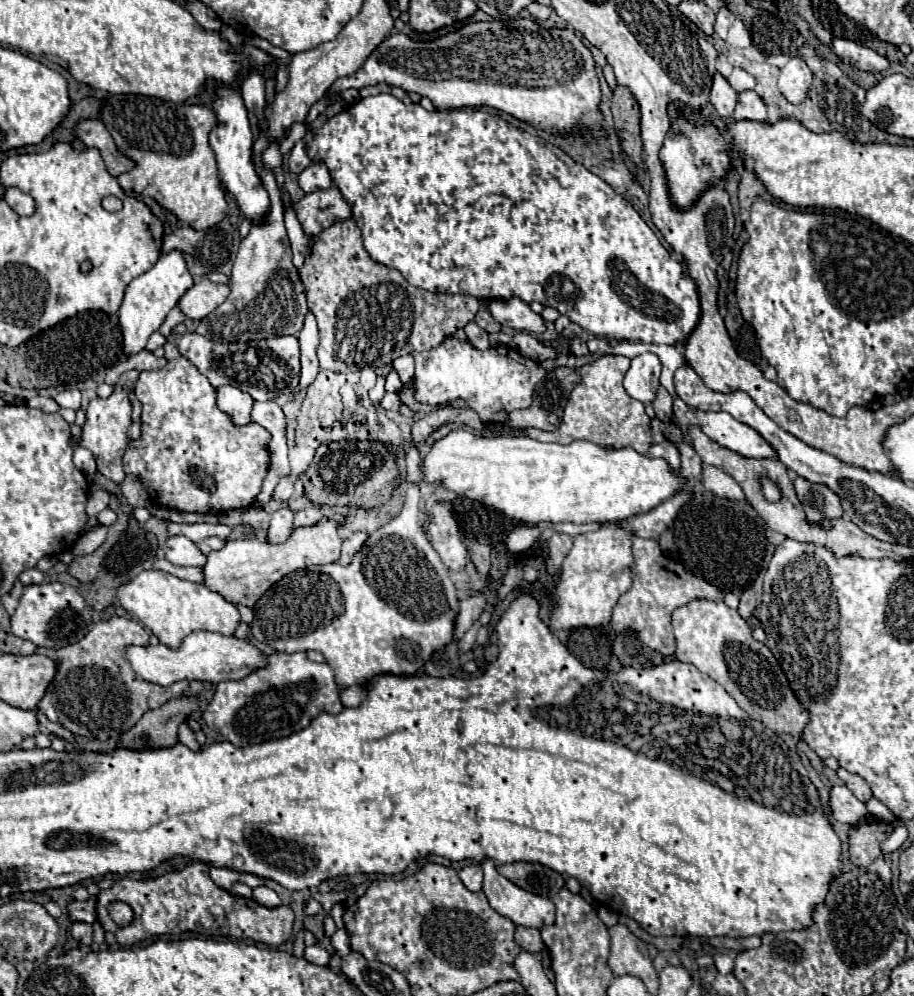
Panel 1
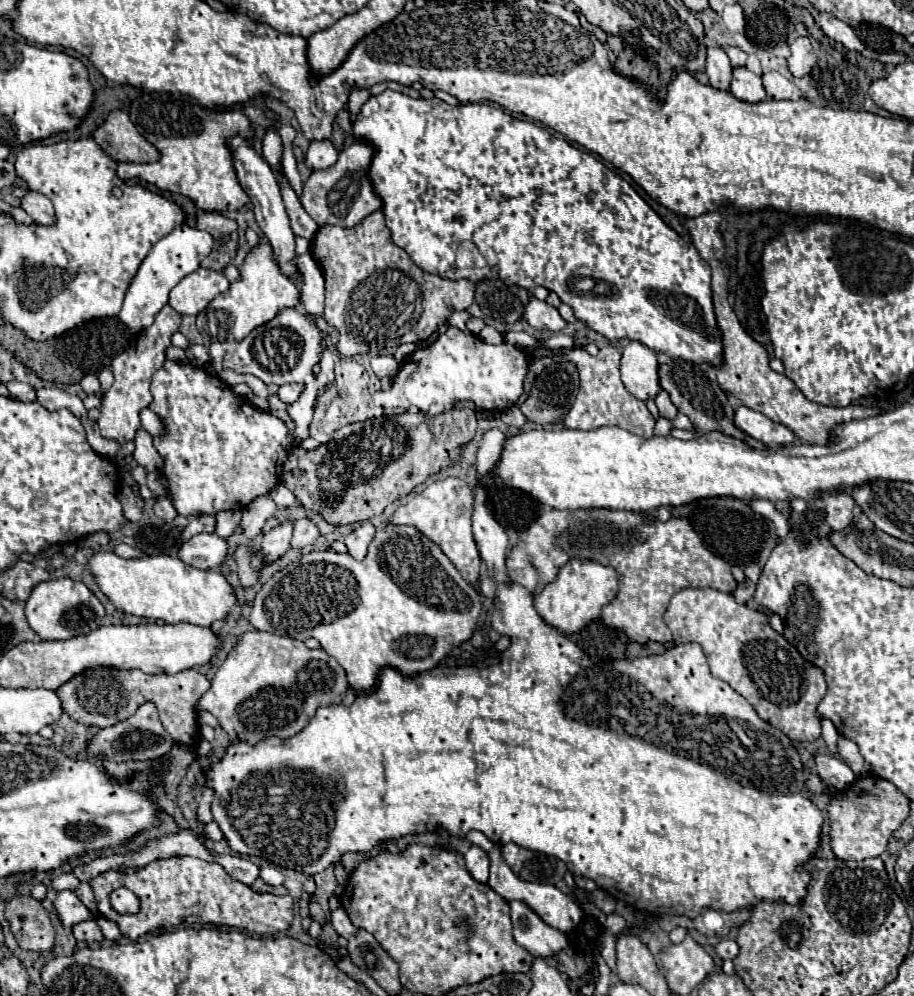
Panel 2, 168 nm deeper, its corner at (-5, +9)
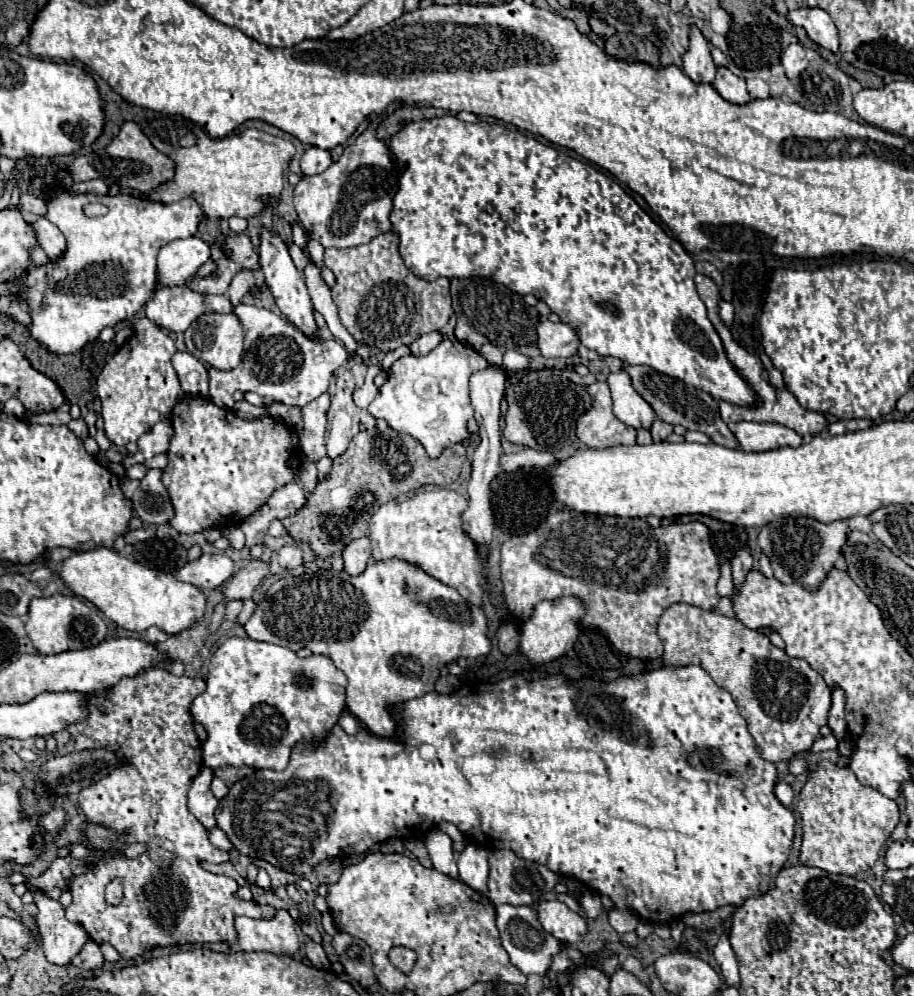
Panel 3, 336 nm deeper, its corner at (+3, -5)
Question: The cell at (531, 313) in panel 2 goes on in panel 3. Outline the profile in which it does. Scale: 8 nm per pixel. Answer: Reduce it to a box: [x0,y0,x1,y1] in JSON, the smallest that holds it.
[538,320,578,358]

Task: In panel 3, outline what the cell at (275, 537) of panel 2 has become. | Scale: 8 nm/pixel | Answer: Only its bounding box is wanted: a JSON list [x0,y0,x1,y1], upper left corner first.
[224,560,268,600]

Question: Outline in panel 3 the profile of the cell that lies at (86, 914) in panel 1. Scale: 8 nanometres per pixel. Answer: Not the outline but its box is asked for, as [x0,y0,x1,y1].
[34,890,88,966]

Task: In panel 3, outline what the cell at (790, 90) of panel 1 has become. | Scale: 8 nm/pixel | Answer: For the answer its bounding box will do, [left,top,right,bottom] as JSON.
[782,44,808,78]

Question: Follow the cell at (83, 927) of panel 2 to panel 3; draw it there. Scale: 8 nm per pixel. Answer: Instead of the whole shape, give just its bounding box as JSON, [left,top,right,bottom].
[72,940,104,970]

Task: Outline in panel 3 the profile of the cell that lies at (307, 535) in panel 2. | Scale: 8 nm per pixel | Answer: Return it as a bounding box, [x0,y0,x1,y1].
[278,544,302,570]

